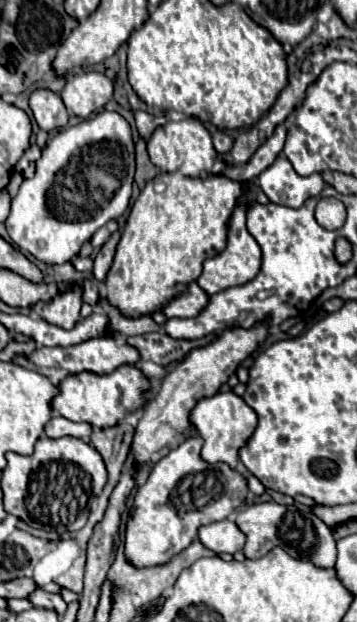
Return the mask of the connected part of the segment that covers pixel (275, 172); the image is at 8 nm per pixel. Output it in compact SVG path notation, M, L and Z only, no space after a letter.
M279 154L277 160L259 174L259 186L273 204L299 208L311 196L317 196L325 188L321 174L299 176L293 164Z

